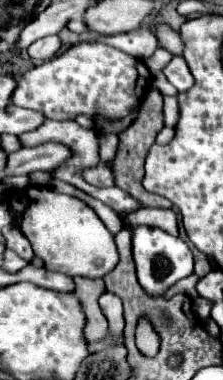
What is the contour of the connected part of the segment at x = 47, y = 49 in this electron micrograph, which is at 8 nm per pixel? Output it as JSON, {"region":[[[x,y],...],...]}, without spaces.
{"region":[[[47,36],[47,38],[41,38],[41,40],[37,40],[29,46],[29,56],[35,58],[35,60],[49,60],[57,54],[59,48],[61,48],[59,38],[57,36]]]}

